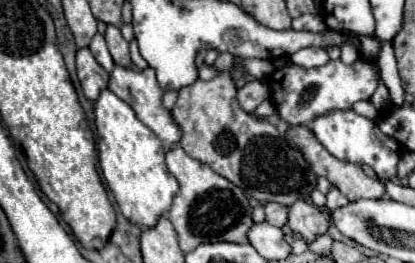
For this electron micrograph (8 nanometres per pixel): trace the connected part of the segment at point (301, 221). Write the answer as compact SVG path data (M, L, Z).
M305 200L293 202L287 210L289 210L287 226L293 232L299 232L305 238L305 242L311 242L319 234L325 234L329 228L327 212Z

